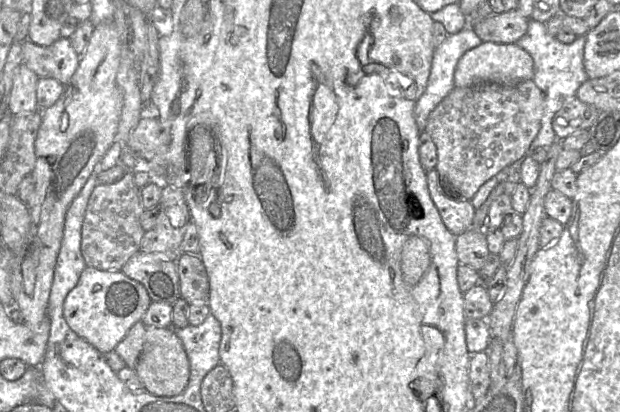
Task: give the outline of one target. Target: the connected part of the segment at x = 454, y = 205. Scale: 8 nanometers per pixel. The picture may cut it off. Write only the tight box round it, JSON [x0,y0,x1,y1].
[427,169,476,236]

